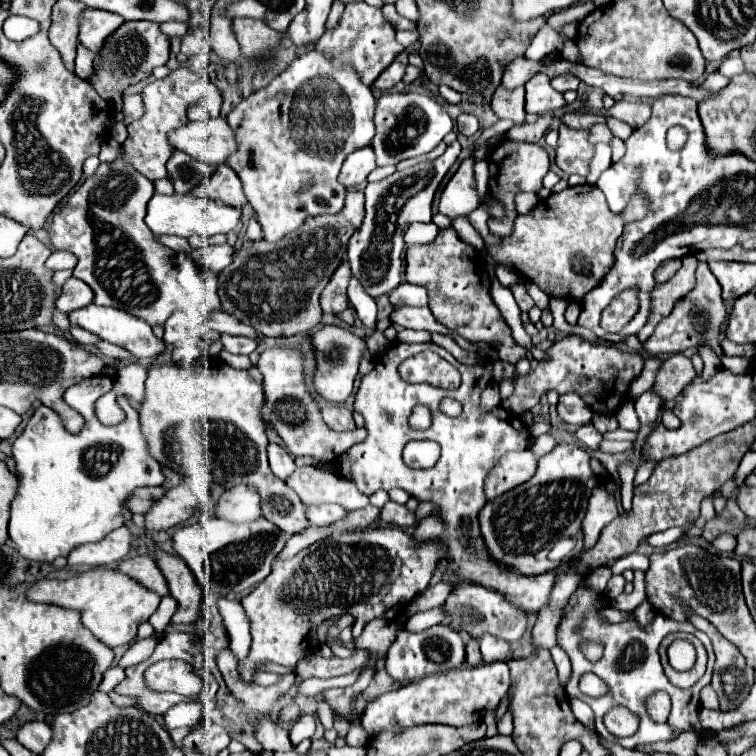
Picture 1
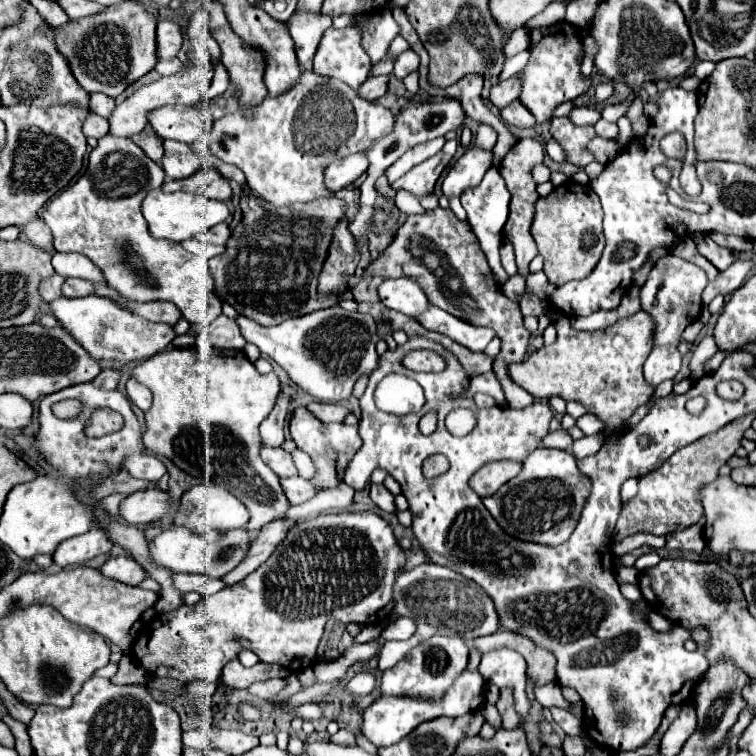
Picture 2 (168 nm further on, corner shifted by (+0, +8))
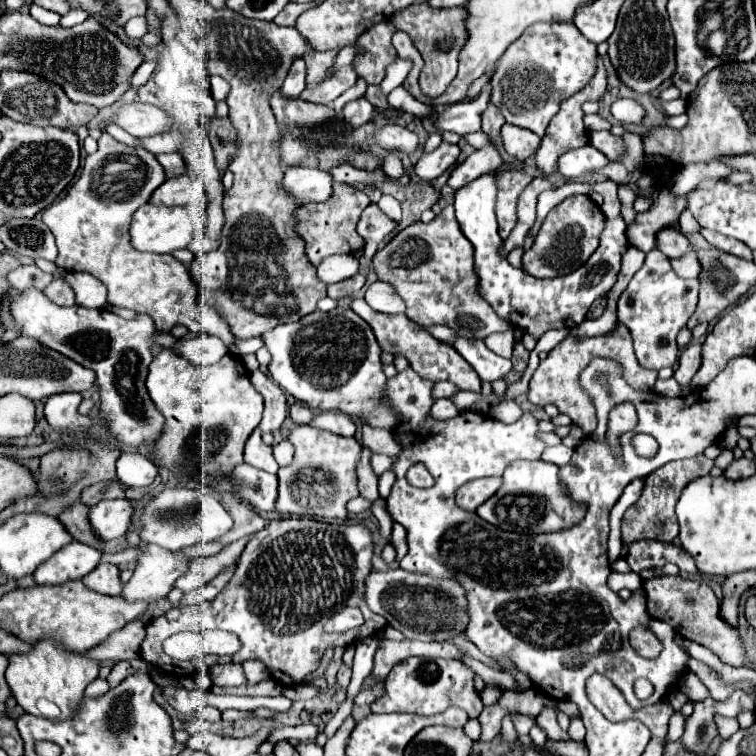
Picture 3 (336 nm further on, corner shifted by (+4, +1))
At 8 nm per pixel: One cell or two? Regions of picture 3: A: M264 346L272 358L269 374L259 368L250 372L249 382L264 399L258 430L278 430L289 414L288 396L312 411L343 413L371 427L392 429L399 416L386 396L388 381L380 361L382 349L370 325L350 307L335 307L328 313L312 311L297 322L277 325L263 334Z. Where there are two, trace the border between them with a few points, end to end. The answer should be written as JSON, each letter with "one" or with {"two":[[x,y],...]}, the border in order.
{"A":{"two":[[269,373],[269,376],[283,389],[287,396]]}}

